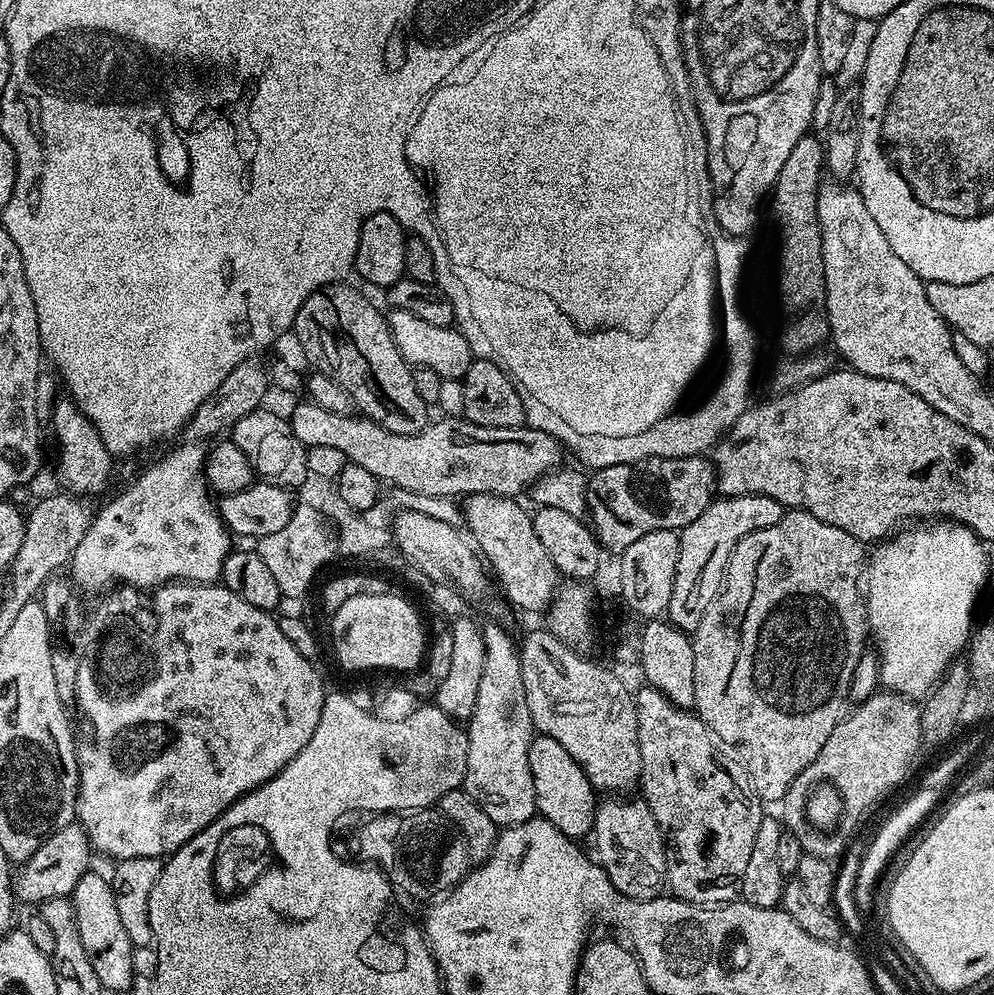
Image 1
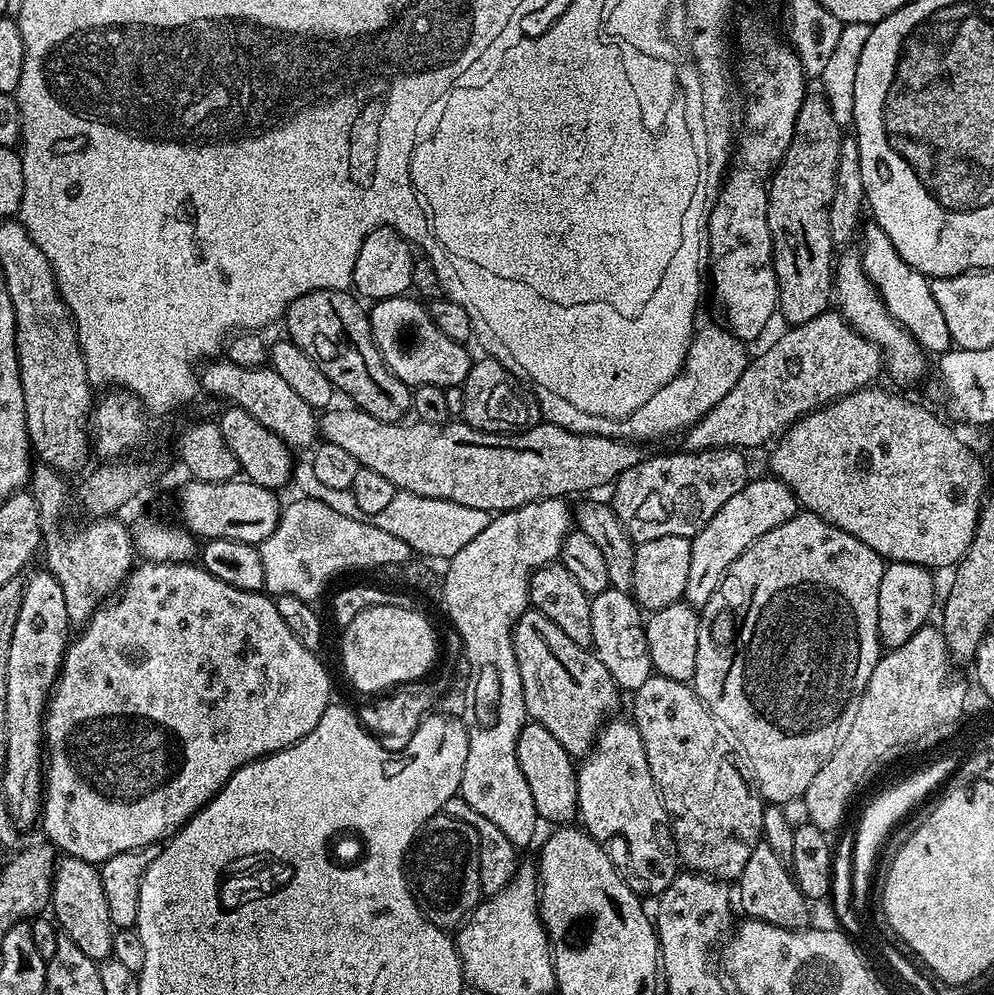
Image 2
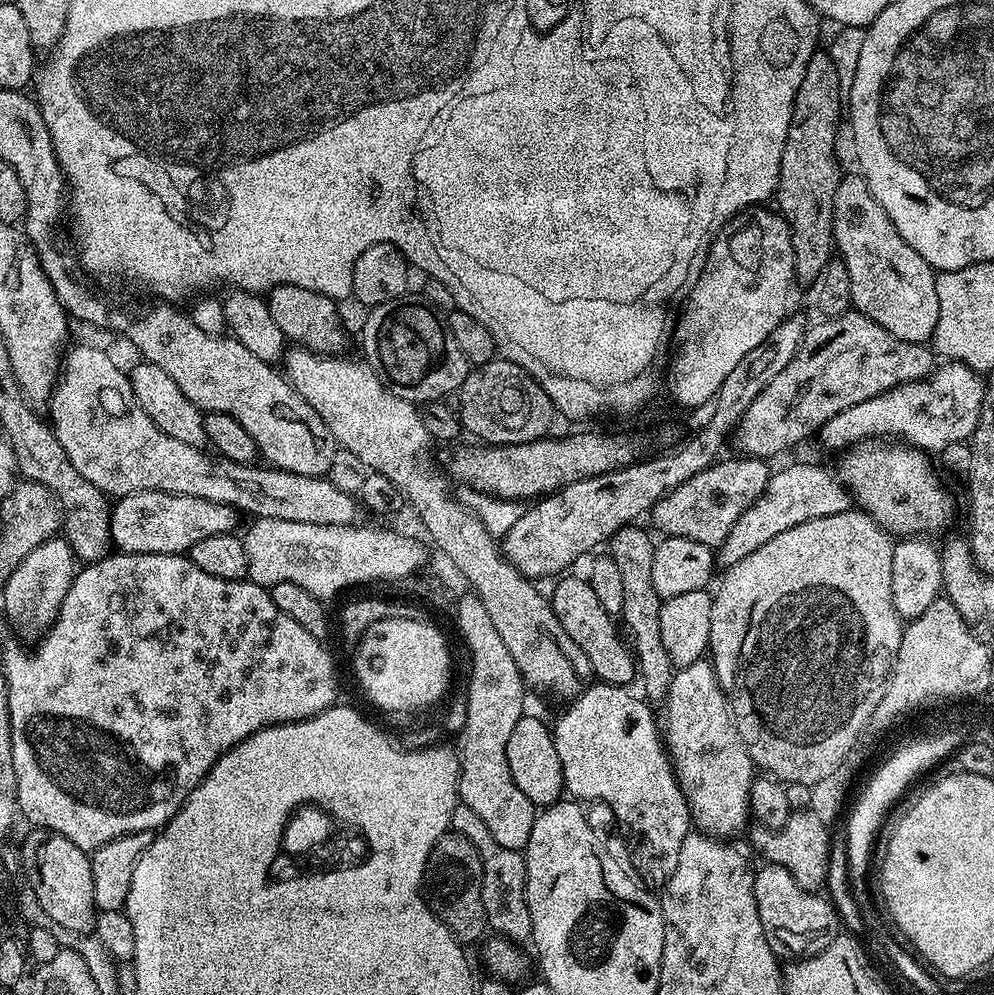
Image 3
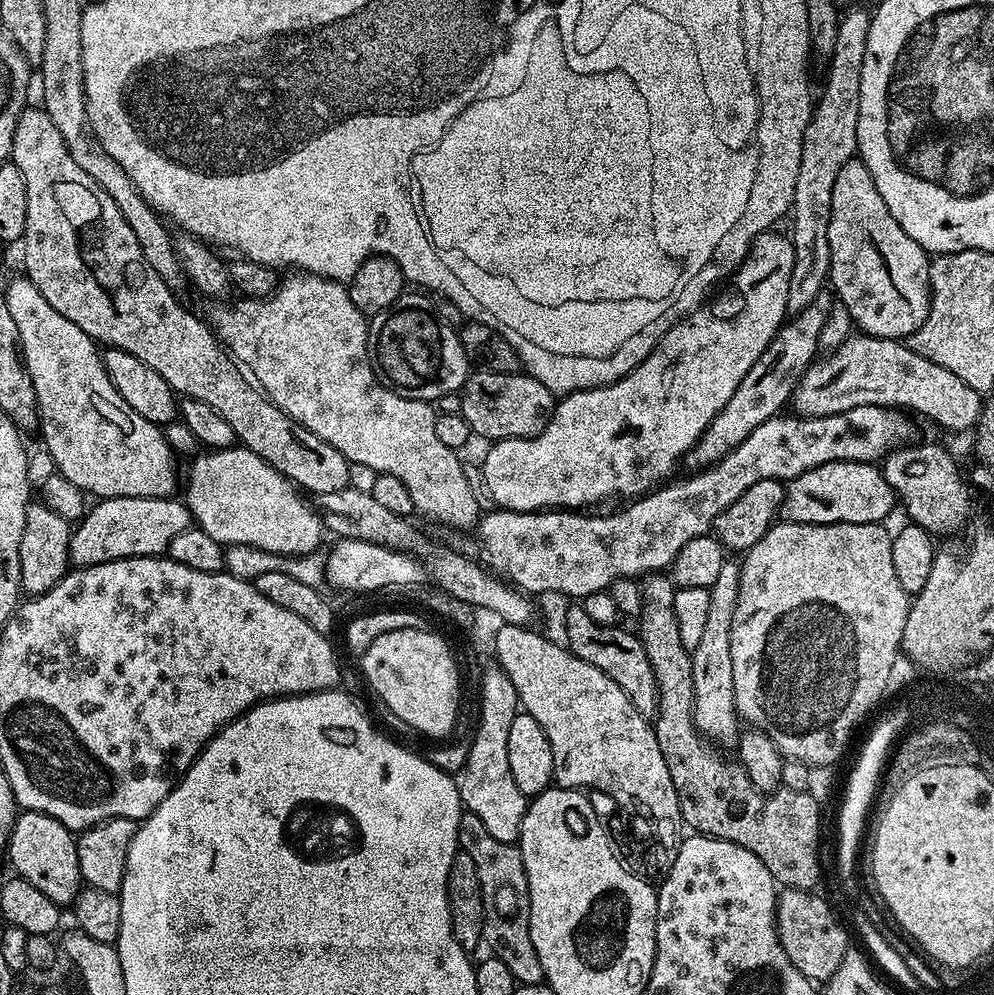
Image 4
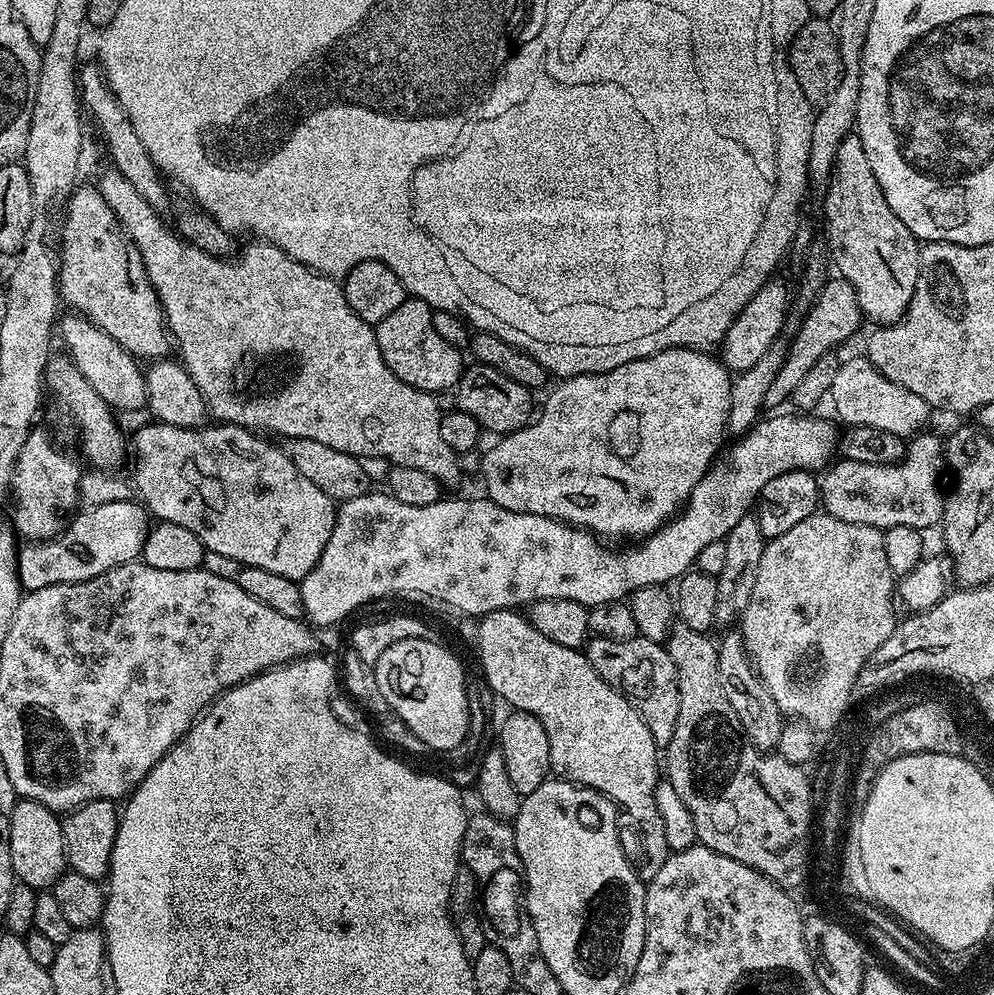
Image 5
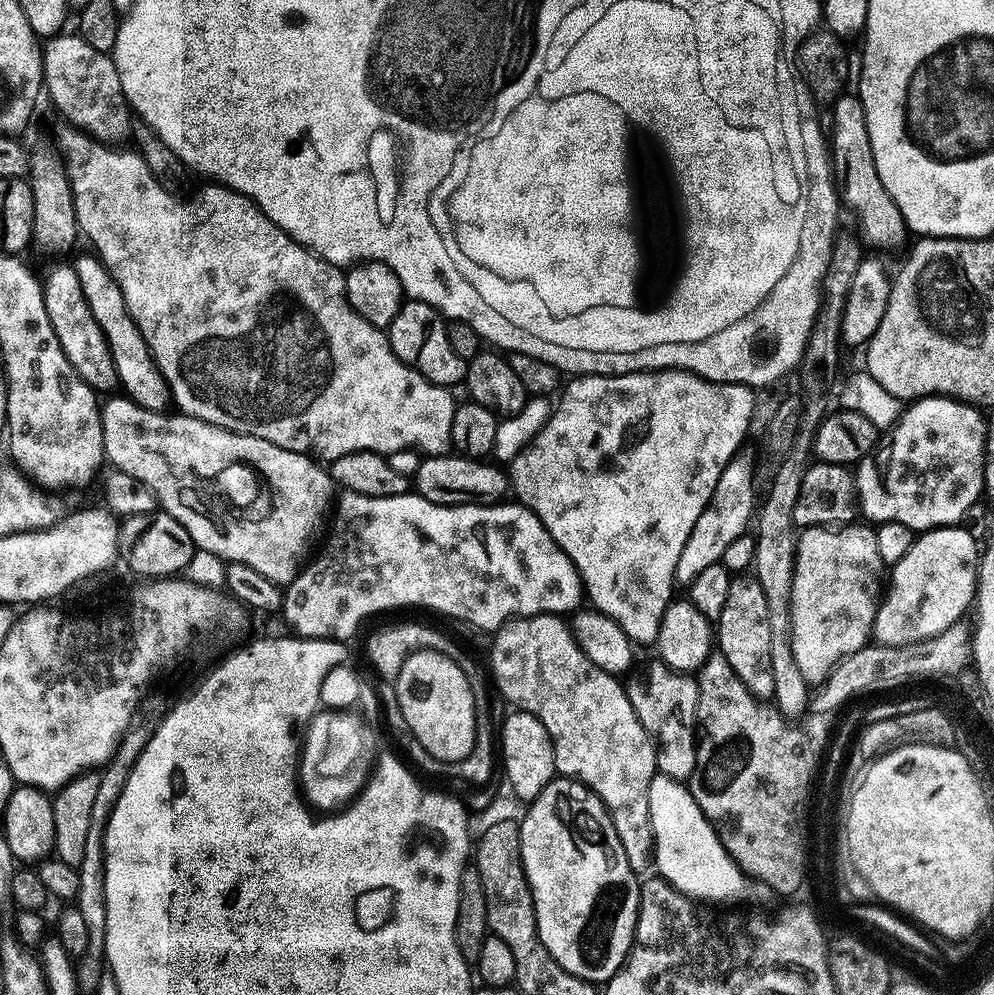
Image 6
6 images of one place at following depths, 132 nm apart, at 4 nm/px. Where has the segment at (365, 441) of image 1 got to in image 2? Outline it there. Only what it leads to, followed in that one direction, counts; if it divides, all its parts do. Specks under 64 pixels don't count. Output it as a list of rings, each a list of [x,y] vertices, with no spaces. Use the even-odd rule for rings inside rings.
[[[329,407],[319,413],[318,436],[323,443],[348,451],[361,468],[375,470],[382,474],[382,478],[390,478],[392,485],[401,492],[453,500],[462,506],[474,507],[491,514],[521,508],[535,500],[572,498],[575,492],[588,492],[603,484],[611,485],[617,476],[630,470],[630,466],[638,466],[642,459],[639,443],[615,436],[574,433],[547,422],[537,422],[522,432],[483,432],[463,422],[387,424],[371,416],[369,412],[363,412],[361,408],[336,407]]]

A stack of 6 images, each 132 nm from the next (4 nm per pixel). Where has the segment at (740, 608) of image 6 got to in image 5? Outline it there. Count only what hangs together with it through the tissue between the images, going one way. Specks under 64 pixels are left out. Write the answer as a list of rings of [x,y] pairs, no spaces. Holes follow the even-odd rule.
[[[730,630],[717,645],[719,654],[718,672],[719,681],[722,683],[722,690],[726,693],[727,701],[731,709],[738,715],[747,738],[760,751],[773,751],[777,749],[781,730],[784,725],[784,715],[781,709],[774,702],[770,692],[762,682],[760,676],[753,667],[745,650],[744,639],[739,631]]]

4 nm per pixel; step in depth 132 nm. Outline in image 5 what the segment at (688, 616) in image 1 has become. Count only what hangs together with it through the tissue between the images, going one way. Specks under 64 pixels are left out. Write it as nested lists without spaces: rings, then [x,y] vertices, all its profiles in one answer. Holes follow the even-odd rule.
[[[917,435],[907,445],[904,459],[897,460],[895,464],[837,459],[820,480],[823,511],[842,522],[874,526],[881,530],[894,526],[928,530],[931,524],[939,525],[944,518],[946,492],[943,487],[940,489],[940,475],[946,472],[946,448],[941,437],[939,440],[936,436],[926,435]]]

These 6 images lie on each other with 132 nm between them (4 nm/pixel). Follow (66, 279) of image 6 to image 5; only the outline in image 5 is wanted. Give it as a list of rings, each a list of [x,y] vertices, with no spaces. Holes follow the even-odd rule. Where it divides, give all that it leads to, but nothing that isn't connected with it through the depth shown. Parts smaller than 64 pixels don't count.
[[[61,315],[58,320],[58,336],[59,339],[60,336],[64,339],[63,351],[72,365],[86,378],[86,382],[90,382],[94,394],[98,394],[98,398],[102,398],[102,402],[106,402],[109,408],[121,413],[143,409],[148,402],[145,369],[138,363],[137,357],[118,346],[118,342],[114,342],[114,338],[106,334],[106,330],[94,326],[94,322],[90,322],[85,316],[67,315]]]

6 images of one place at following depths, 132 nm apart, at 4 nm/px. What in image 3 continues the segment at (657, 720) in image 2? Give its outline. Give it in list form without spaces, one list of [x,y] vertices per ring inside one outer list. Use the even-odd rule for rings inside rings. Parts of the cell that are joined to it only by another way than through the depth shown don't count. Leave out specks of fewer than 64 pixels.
[[[703,659],[673,671],[668,696],[663,700],[662,708],[664,708],[662,736],[666,741],[666,751],[672,761],[676,779],[679,780],[680,788],[684,791],[691,823],[704,835],[713,838],[732,838],[728,836],[738,835],[750,824],[749,804],[754,765],[738,734],[728,706],[728,699],[724,697],[711,663]]]

